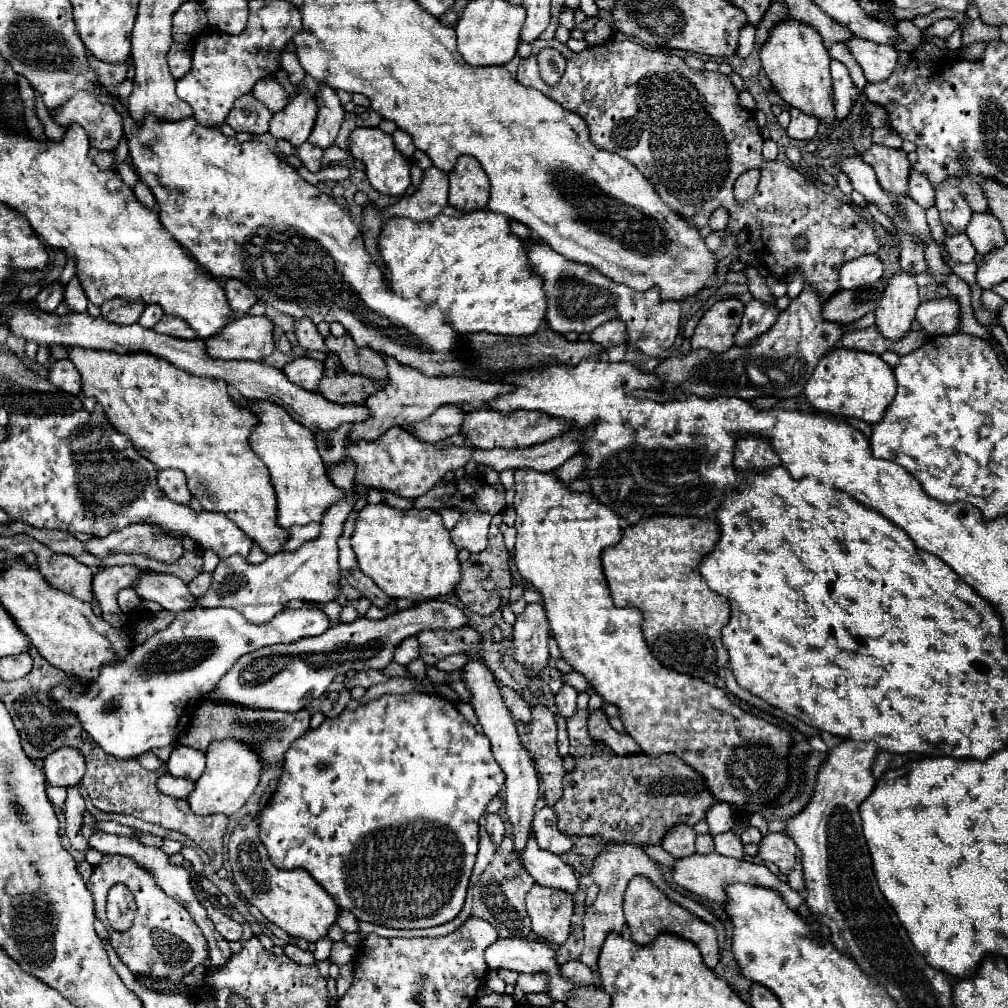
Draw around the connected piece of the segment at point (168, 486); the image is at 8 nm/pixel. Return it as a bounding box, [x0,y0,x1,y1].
[157,469,191,505]

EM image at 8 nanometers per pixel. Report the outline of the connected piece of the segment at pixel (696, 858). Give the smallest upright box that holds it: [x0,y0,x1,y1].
[673,853,803,911]

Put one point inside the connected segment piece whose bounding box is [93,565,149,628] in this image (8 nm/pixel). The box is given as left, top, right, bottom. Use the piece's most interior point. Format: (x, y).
(106, 584)

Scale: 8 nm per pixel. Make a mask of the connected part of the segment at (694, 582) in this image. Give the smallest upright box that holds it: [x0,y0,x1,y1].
[601,515,729,679]

